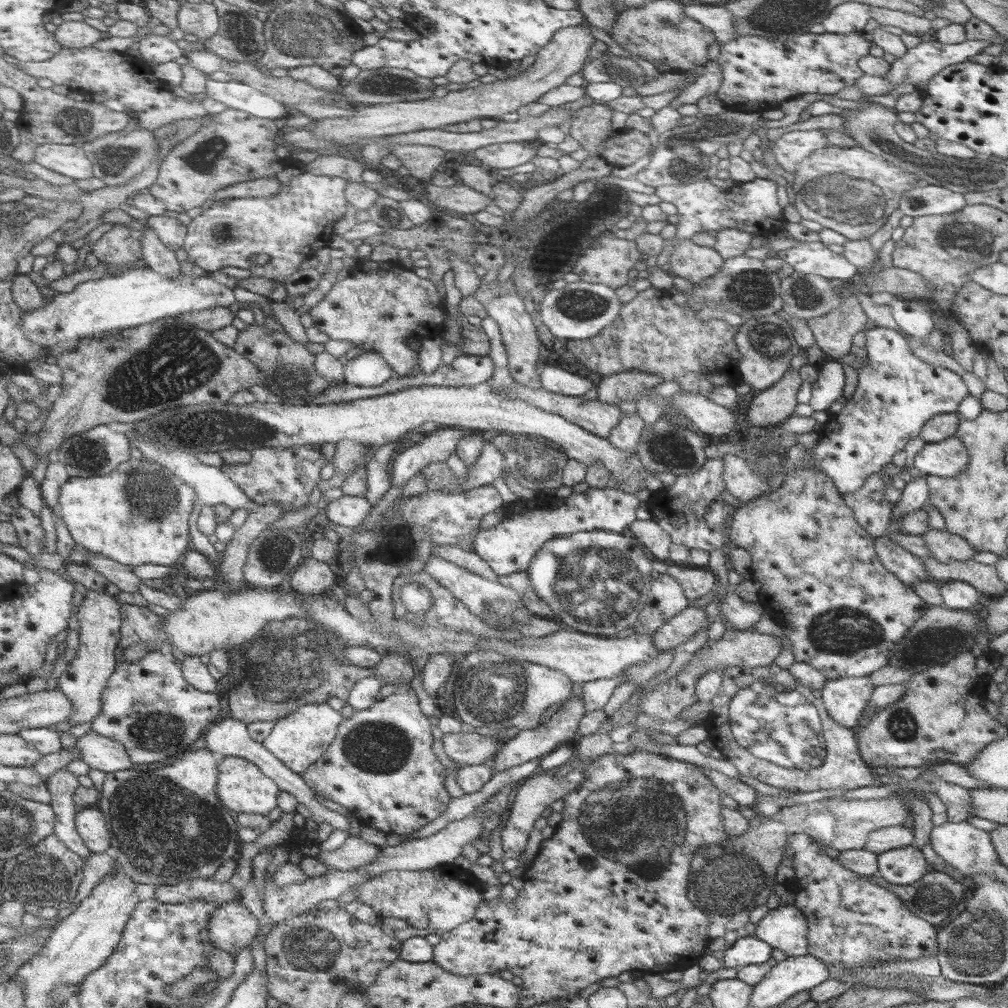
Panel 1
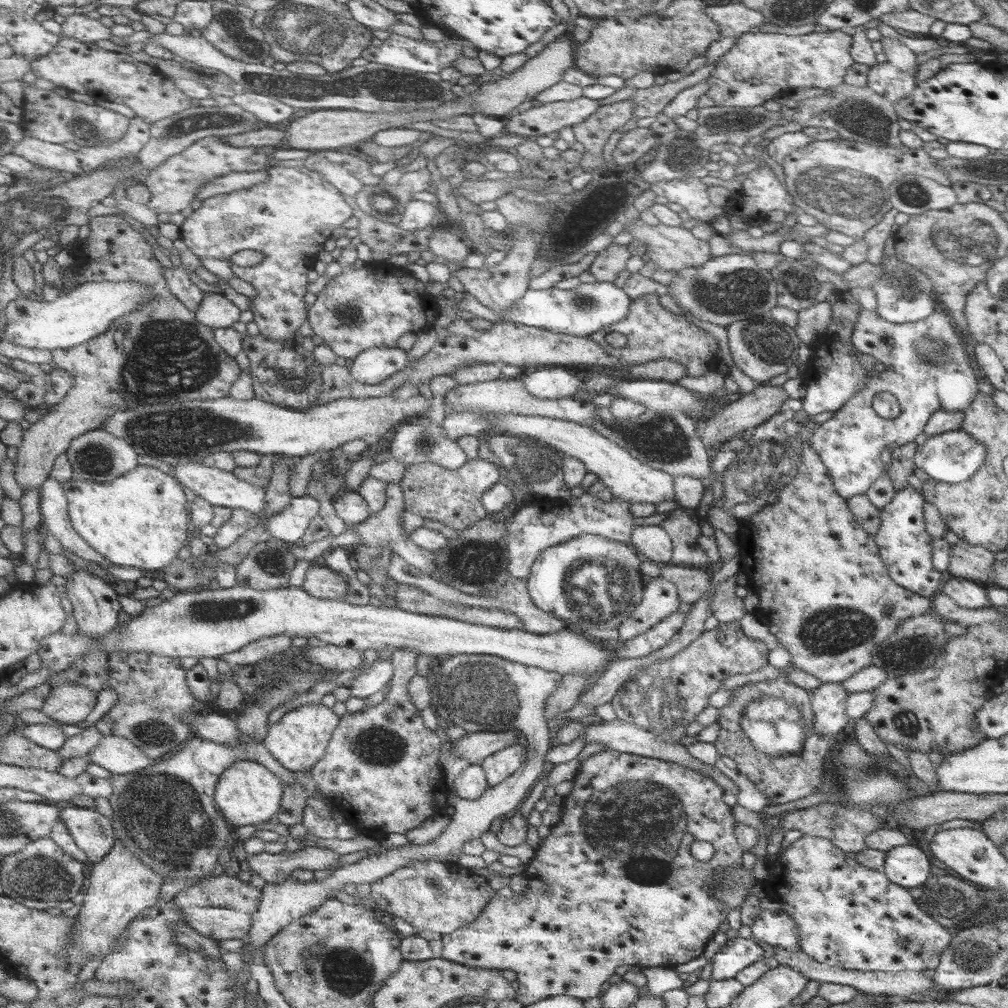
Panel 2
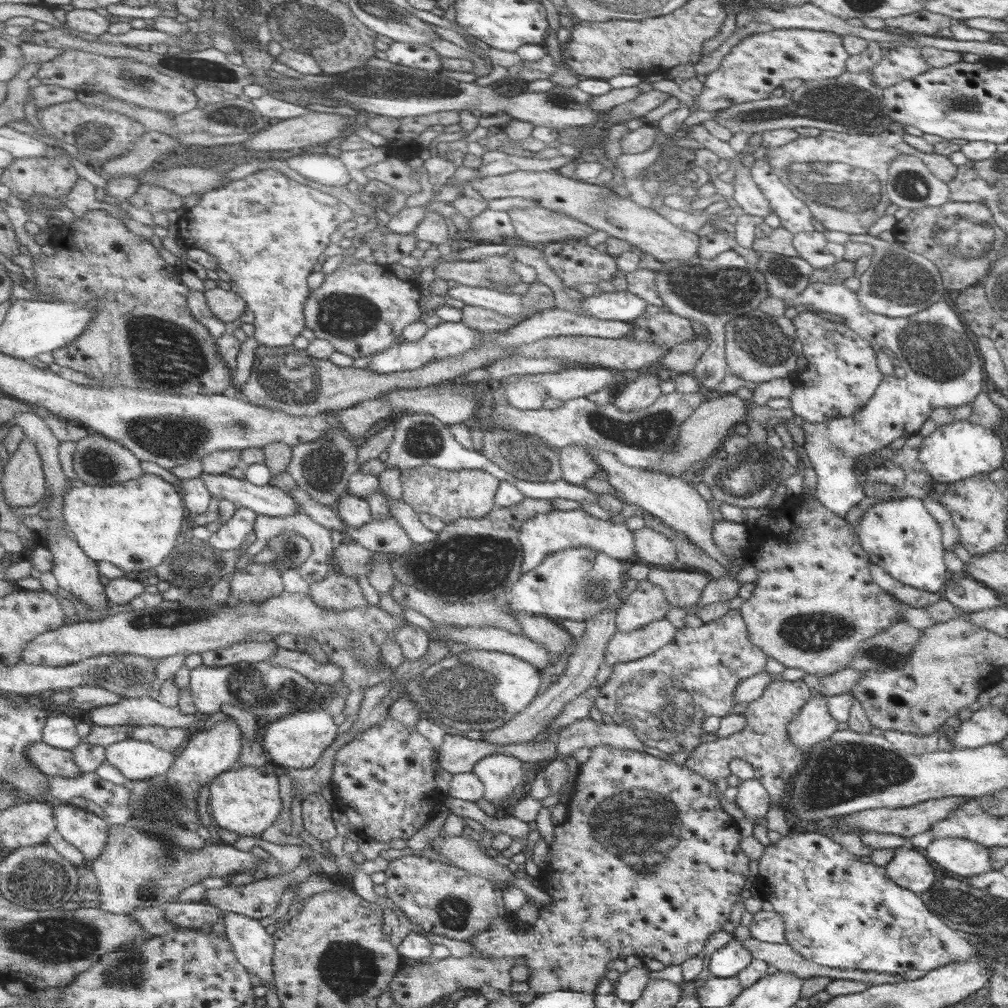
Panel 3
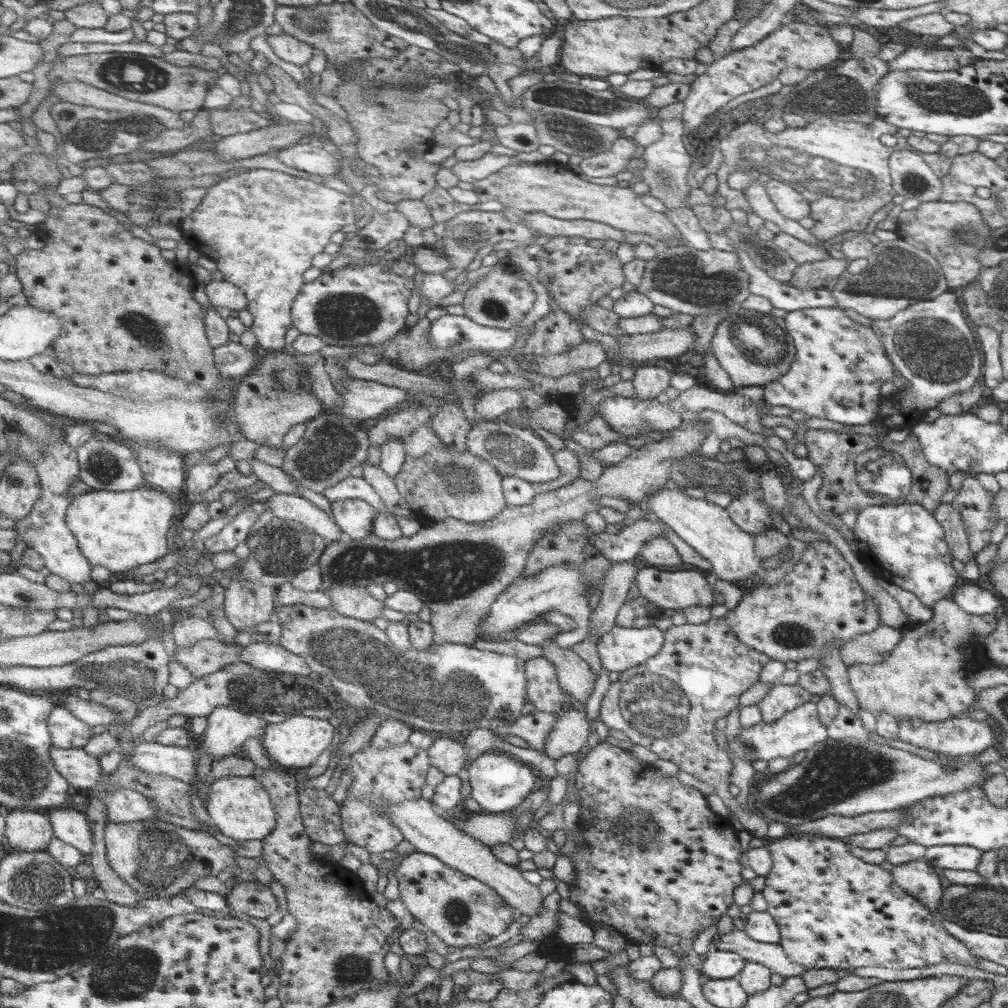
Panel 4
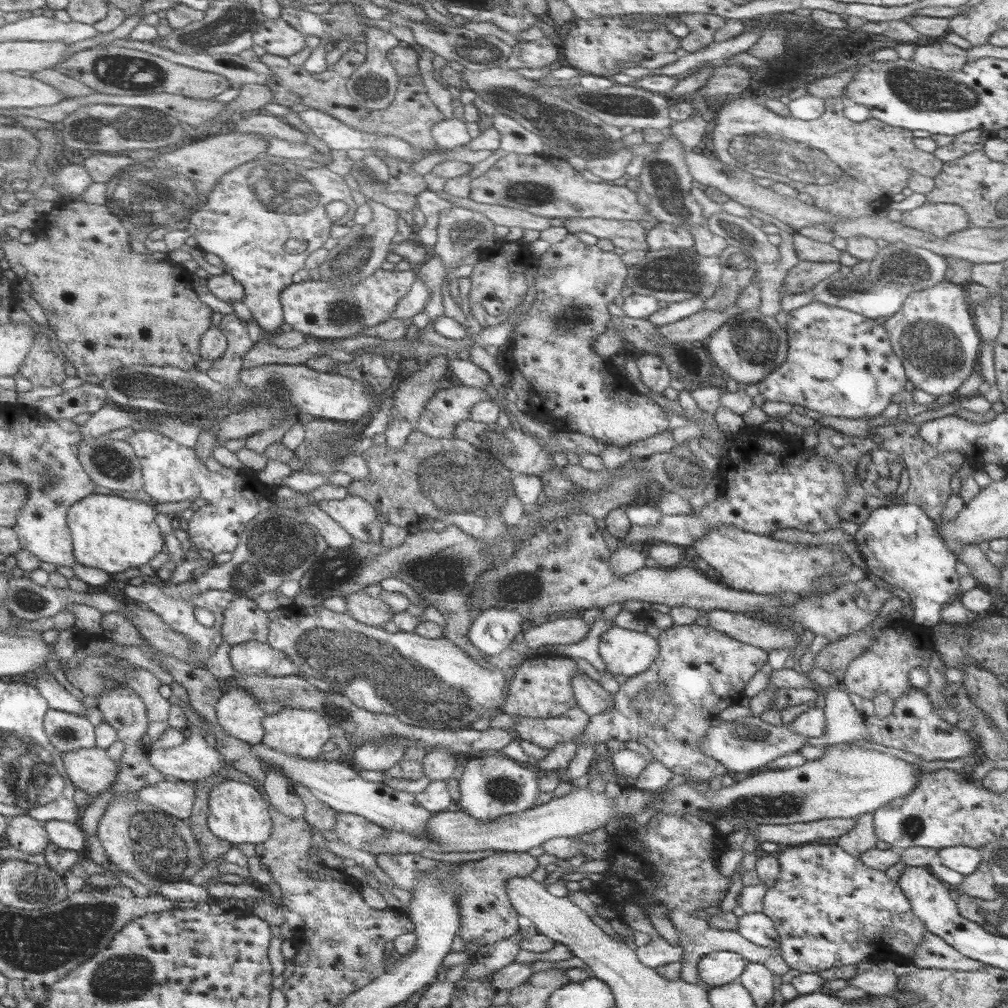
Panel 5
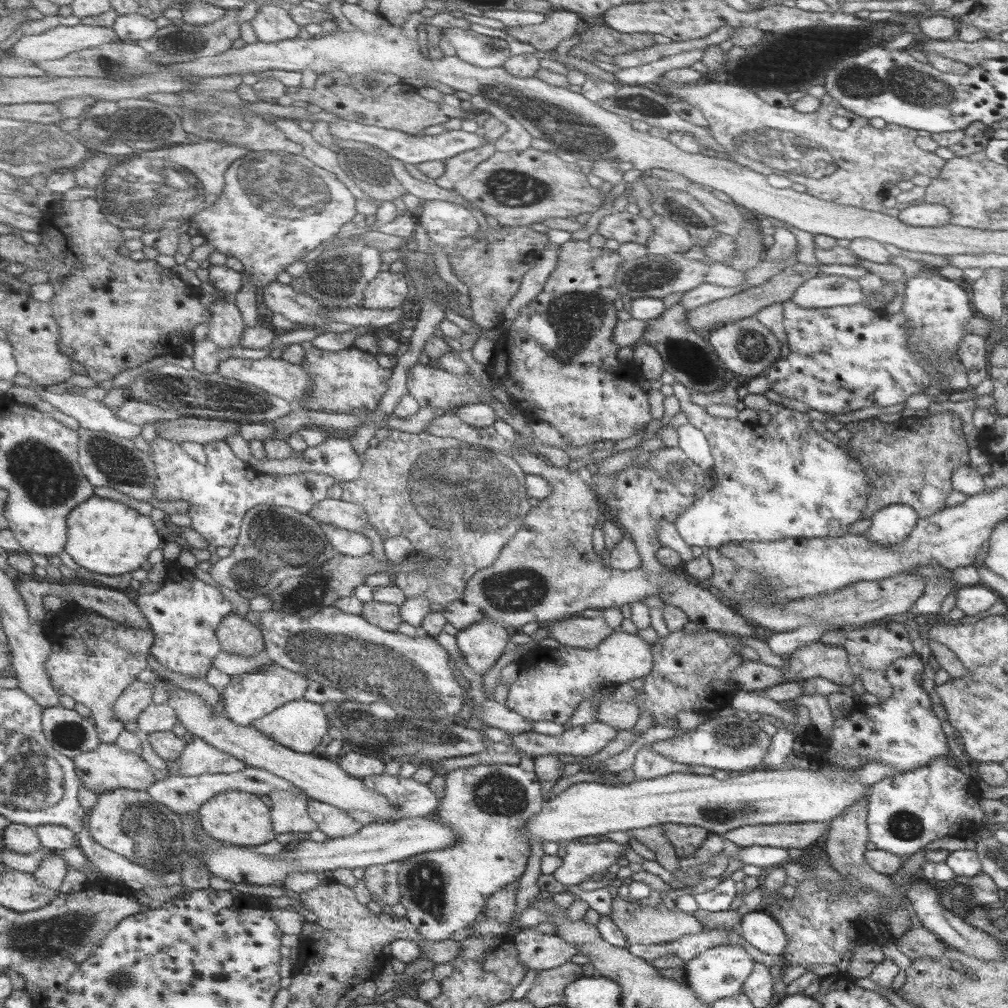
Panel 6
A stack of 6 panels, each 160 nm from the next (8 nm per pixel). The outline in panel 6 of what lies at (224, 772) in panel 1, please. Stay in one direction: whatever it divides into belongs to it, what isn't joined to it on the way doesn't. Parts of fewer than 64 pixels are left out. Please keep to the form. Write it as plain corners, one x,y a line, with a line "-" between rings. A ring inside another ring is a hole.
231,791
212,798
201,808
201,822
206,832
225,844
252,847
268,844
278,838
273,821
273,809
260,795
245,791

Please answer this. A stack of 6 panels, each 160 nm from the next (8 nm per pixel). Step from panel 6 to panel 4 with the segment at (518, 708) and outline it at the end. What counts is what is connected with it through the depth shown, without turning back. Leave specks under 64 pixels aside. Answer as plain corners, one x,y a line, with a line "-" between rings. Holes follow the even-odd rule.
616,625
598,639
597,647
602,666
621,673
656,657
664,644
664,631
655,626
622,628
-
539,657
525,662
526,690
525,702
531,702
540,712
560,713
571,708
570,698
561,687
557,670
550,662

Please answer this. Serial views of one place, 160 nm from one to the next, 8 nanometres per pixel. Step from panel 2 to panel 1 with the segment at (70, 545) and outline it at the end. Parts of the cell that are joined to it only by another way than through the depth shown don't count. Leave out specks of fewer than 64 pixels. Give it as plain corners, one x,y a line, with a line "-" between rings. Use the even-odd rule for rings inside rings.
77,544
77,550
82,548
86,551
86,555
90,557
88,565
92,569
98,571
100,575
106,576
113,584
120,586
123,592
142,594
142,591
140,591
142,579
136,575
132,566
117,562
108,558
108,556
104,556
104,554
100,554
100,552
92,552
92,550

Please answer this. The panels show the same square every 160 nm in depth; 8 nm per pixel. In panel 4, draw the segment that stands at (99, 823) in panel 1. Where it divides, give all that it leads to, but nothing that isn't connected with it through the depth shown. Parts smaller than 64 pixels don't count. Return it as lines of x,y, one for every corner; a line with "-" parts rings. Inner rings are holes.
62,809
50,812
55,836
76,846
85,854
94,850
95,840
85,809

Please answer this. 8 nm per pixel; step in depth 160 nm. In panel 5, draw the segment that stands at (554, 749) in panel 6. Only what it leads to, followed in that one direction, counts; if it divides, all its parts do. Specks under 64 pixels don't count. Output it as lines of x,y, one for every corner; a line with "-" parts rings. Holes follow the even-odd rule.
692,623
684,626
668,627
662,630
657,638
661,652
653,667
641,675
628,677
619,690
613,694
615,705
602,714
591,717
585,731
575,738
575,744
607,743
612,738
620,742
636,741
646,745
666,768
674,774
683,775
688,780
709,782
714,776
730,774
729,769
717,760
706,756
702,749
702,740
708,734
714,720
726,712
726,708
734,708
734,704
746,696
746,688
750,688
750,679
769,661
769,653
762,648
744,644
727,633
717,629

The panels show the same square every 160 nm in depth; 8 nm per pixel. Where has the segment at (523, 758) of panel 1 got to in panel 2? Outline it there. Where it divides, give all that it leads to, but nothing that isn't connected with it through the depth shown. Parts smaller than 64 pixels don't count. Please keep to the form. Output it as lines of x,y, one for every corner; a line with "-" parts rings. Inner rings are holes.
516,743
510,748
500,750
485,758
479,765
482,767
490,787
504,782
514,770
525,762
528,748
522,747

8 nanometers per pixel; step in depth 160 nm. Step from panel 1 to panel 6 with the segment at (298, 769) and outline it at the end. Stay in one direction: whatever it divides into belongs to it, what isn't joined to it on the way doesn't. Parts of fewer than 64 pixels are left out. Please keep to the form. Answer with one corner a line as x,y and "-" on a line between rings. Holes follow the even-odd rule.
306,699
286,703
272,714
254,721
253,725
286,748
306,754
312,754
312,750
322,742
320,738
328,734
328,718
324,716
322,706

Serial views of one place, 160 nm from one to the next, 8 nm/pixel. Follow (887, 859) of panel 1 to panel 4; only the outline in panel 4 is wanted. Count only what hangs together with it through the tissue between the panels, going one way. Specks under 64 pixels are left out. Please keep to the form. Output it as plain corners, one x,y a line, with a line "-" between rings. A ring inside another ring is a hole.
924,859
899,864
891,872
896,883
926,905
933,914
941,906
942,880
934,871
934,866
926,863

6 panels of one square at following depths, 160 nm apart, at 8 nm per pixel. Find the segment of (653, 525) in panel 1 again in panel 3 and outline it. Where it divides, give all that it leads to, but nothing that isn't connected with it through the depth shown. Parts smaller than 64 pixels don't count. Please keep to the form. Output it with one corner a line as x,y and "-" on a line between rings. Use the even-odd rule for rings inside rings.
649,527
633,533
635,560
657,567
678,565
677,551
663,534

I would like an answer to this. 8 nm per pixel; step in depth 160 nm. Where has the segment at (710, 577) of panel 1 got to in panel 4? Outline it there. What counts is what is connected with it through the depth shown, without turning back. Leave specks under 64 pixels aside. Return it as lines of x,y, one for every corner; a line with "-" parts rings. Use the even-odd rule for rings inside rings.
647,566
635,577
640,597
660,607
681,610
688,606
714,606
714,589
696,570
662,572

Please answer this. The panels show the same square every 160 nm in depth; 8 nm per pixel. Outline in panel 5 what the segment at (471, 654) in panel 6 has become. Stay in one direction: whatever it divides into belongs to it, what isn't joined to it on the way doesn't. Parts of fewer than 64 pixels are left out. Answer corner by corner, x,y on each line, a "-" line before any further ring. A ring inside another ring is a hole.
492,608
477,614
469,631
474,648
486,657
498,657
521,636
524,616
517,609

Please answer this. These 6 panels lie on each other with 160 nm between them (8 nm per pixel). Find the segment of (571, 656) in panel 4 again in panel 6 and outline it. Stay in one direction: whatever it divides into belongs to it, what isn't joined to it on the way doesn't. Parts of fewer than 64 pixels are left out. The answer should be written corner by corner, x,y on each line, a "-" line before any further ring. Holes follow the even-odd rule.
595,693
592,699
598,705
597,720
612,728
630,730
636,726
640,718
640,708
636,703
616,702
611,697
601,698
601,693

